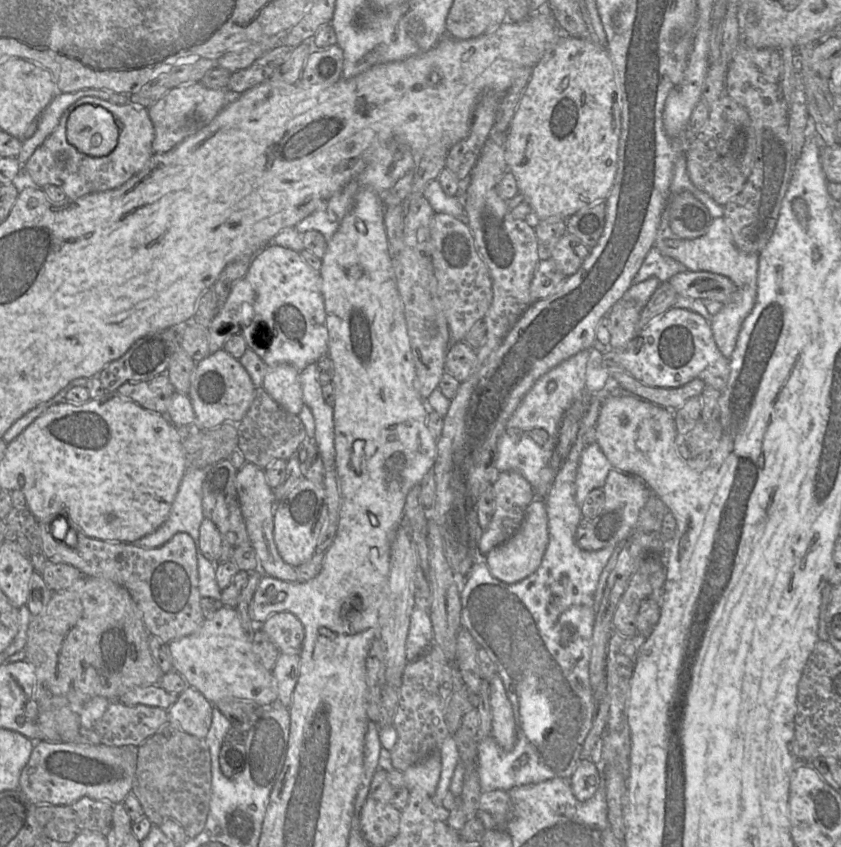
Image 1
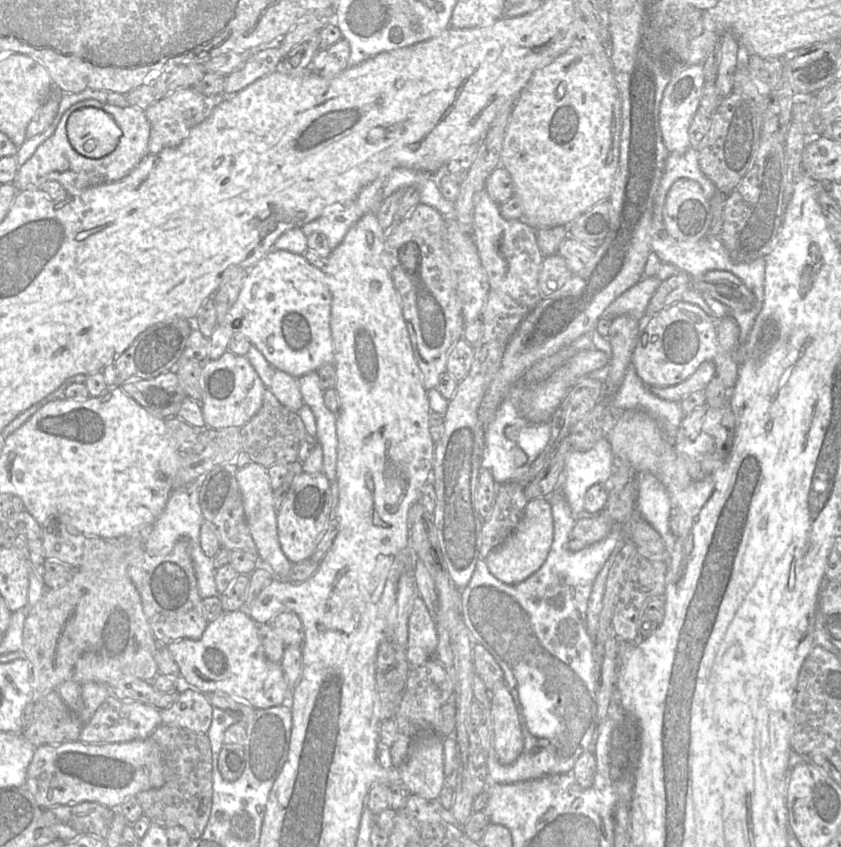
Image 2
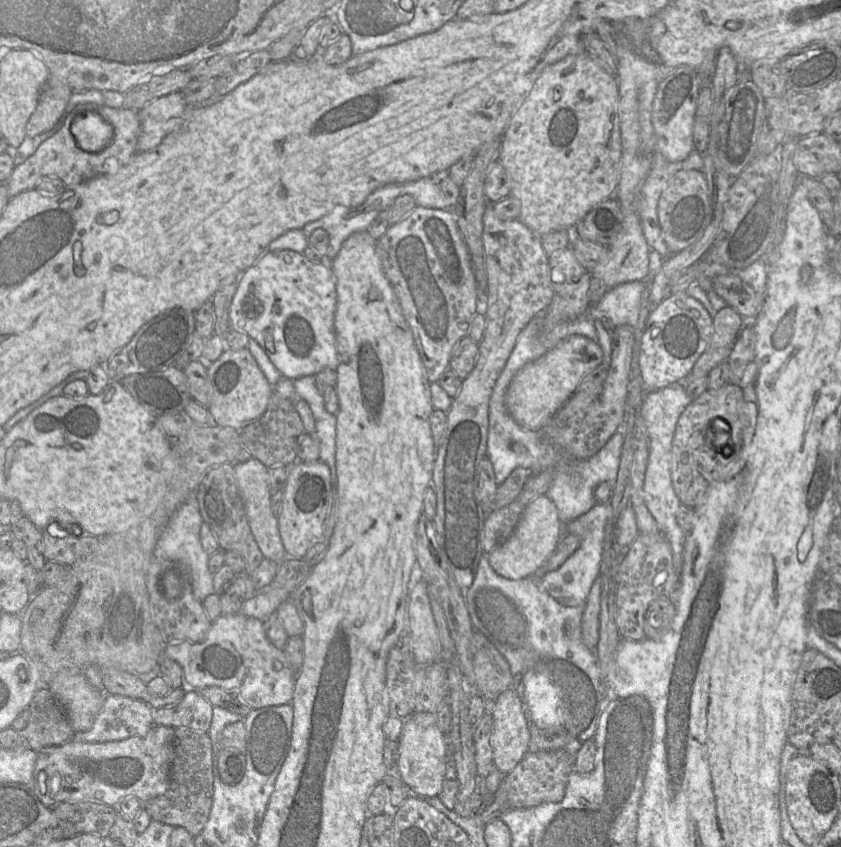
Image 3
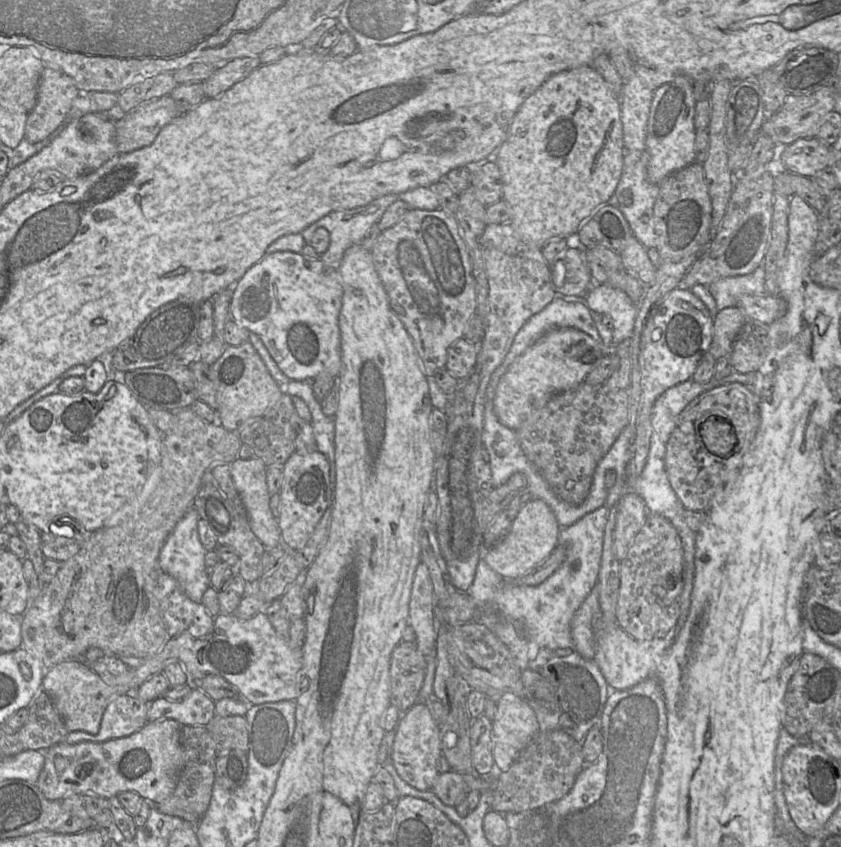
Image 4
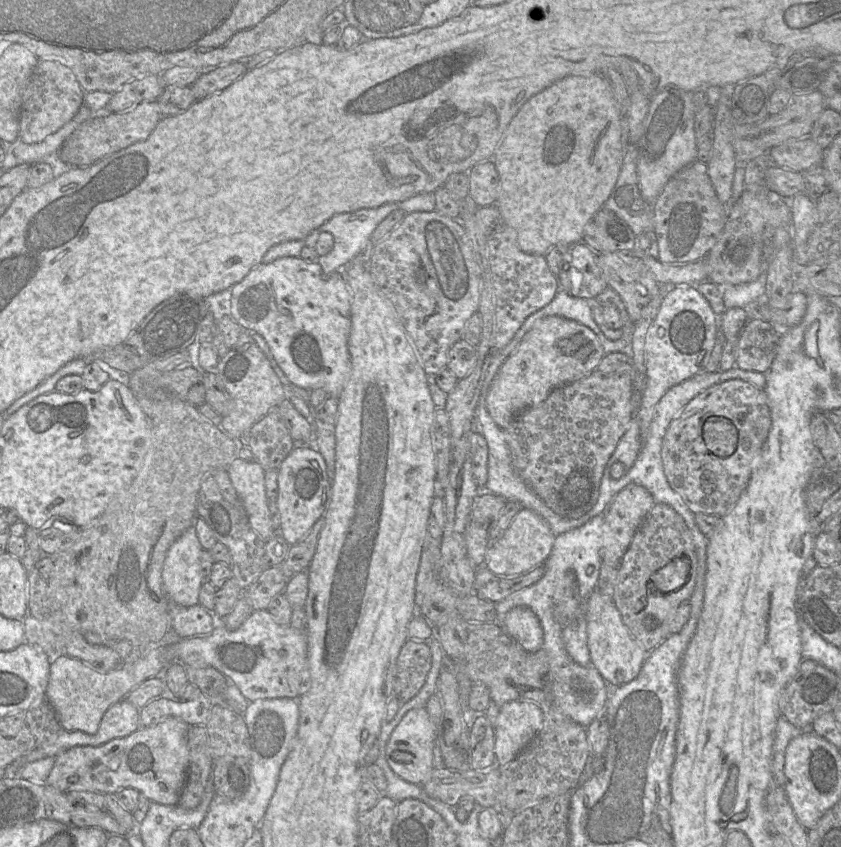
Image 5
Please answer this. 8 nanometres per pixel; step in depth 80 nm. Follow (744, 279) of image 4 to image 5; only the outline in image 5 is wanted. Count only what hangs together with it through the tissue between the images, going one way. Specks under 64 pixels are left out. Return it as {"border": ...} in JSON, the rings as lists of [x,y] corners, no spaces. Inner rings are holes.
{"border":[[[766,270],[762,271],[759,277],[744,284],[720,284],[720,291],[726,309],[745,308],[755,306],[766,297]]]}

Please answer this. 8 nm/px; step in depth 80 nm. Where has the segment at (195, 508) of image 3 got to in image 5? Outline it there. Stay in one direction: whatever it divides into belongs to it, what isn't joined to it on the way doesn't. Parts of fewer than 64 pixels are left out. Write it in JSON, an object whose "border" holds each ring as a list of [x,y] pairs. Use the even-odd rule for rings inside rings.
{"border":[[[190,526],[169,548],[163,569],[163,588],[168,599],[190,607],[199,604],[199,593],[206,580],[200,563],[203,547],[195,526]]]}

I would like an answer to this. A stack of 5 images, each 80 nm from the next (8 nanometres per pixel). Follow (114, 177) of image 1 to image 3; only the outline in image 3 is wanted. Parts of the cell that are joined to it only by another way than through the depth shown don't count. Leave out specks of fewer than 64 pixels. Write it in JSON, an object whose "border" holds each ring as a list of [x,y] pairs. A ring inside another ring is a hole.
{"border":[[[95,103],[77,105],[65,118],[62,127],[51,137],[43,141],[38,149],[22,164],[15,166],[10,178],[5,183],[10,197],[21,192],[36,189],[38,182],[45,176],[58,176],[65,185],[77,185],[100,175],[113,174],[127,164],[138,152],[137,140],[140,131],[138,111],[124,107],[114,108]],[[94,111],[107,120],[114,129],[111,143],[102,151],[90,153],[80,149],[70,131],[73,119],[82,112]]]}

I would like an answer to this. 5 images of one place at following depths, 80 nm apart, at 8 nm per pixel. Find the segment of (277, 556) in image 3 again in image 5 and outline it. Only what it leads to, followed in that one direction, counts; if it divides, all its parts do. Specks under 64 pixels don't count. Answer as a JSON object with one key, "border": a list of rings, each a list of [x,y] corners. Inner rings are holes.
{"border":[[[234,459],[228,466],[231,482],[247,512],[249,522],[265,542],[279,530],[271,522],[265,487],[265,470],[256,461]]]}

